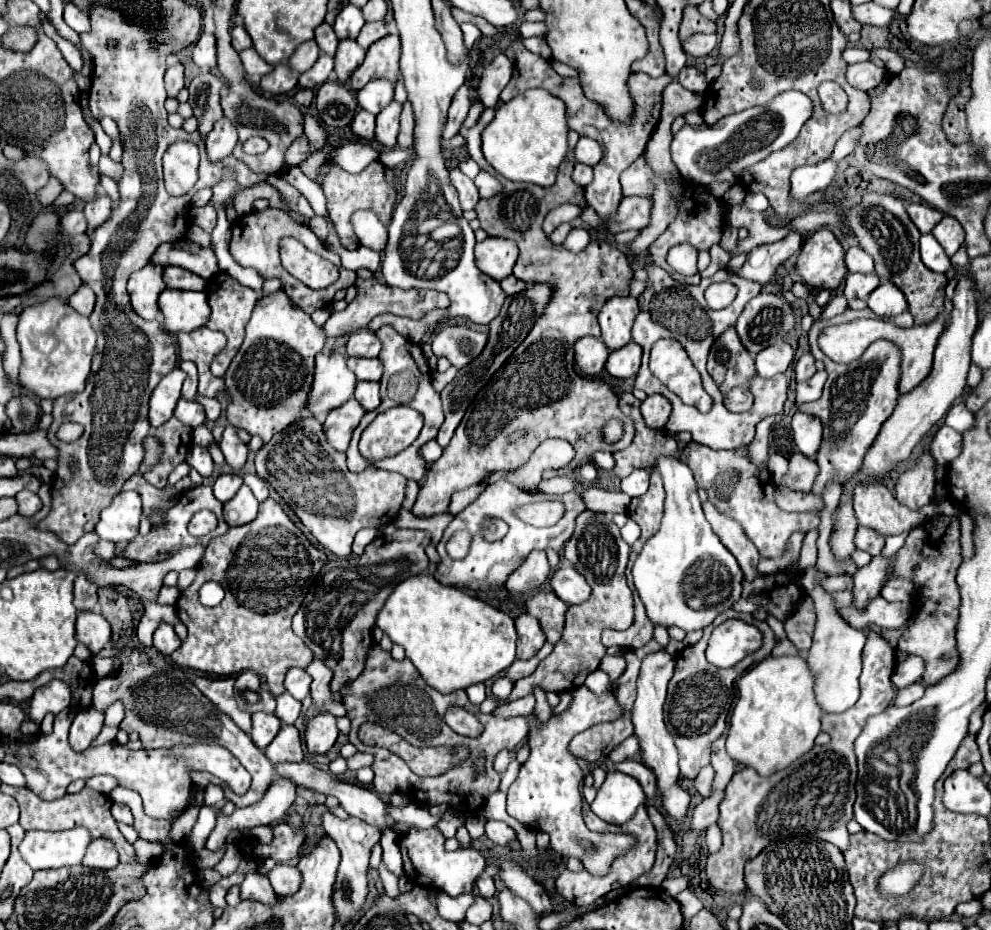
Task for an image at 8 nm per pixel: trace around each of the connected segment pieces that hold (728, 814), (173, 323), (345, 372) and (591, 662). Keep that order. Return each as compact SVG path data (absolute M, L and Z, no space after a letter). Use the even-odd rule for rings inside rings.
M876 631L868 633L868 641L864 645L862 651L862 675L860 675L860 699L854 703L854 707L850 707L844 713L826 713L822 717L822 731L826 731L830 735L828 745L822 747L812 747L808 753L804 753L802 757L798 757L792 765L788 765L786 769L770 775L770 777L762 777L758 775L754 769L744 767L742 771L738 771L732 781L726 787L724 799L720 803L720 817L718 817L718 825L722 829L722 849L716 853L708 855L708 863L706 863L706 877L708 883L716 889L722 889L730 895L738 895L746 889L744 883L744 863L750 857L756 857L758 851L762 851L770 841L782 839L782 837L790 837L790 835L812 835L818 837L822 841L834 843L840 851L846 851L850 847L850 833L846 831L846 823L852 819L852 805L856 799L856 791L854 791L854 783L856 783L856 775L858 775L858 767L856 767L856 753L854 753L854 739L860 735L860 731L864 729L868 717L878 715L882 711L888 709L888 705L892 705L894 697L896 697L896 689L892 687L892 673L896 667L896 653L892 649L892 645Z
M164 289L158 305L166 319L166 331L170 333L194 331L204 327L210 317L208 295L204 291Z
M336 351L318 353L310 391L310 413L324 423L330 409L346 403L354 395L356 383L356 375L346 367L346 355Z
M582 511L576 517L576 529L568 543L564 545L564 557L576 567L578 573L584 575L588 585L592 587L592 595L586 603L568 607L566 611L566 627L558 645L554 645L552 653L540 661L538 669L520 681L514 683L514 689L508 701L520 699L532 693L534 685L540 685L544 691L572 691L584 683L584 679L598 669L600 659L606 653L606 647L600 643L602 629L624 631L634 621L634 599L632 589L626 585L624 569L628 565L630 545L622 539L618 525L606 513Z

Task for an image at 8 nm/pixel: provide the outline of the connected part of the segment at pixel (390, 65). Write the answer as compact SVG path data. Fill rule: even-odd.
M386 35L380 41L372 43L366 51L364 63L352 73L352 89L360 91L374 77L386 77L390 81L396 81L398 59L400 59L398 35Z

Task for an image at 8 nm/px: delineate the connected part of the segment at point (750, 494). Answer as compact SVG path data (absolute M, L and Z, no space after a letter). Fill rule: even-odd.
M688 443L680 457L692 469L698 487L704 487L708 499L718 509L722 509L724 515L734 517L760 551L786 551L786 543L792 531L808 531L820 525L818 515L786 513L776 507L772 477L766 469L758 469L746 459L746 447L736 451L714 451L698 443Z

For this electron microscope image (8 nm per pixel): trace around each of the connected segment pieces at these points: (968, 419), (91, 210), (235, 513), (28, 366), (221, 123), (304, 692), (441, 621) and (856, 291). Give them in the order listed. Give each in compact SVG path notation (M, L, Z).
M960 403L958 407L950 407L946 415L946 425L964 433L966 429L970 429L970 425L974 425L974 415L964 407L964 403Z
M98 195L96 199L88 201L84 205L84 213L86 213L86 219L88 219L88 227L96 229L112 213L112 201L110 201L110 197L108 195Z
M246 485L240 487L240 491L236 493L234 499L224 503L224 521L230 527L250 523L256 517L256 513L258 513L258 501L252 495L250 487L246 487Z
M54 297L42 305L26 307L20 313L18 343L24 359L20 383L34 395L40 399L56 399L66 393L82 391L96 351L96 331L90 319L74 311L68 301Z
M222 115L206 137L206 149L210 161L222 161L224 157L228 157L234 151L236 143L238 143L238 131L234 129L234 123Z
M290 669L284 681L284 687L294 699L302 701L310 695L310 683L312 683L312 677L304 669Z
M414 575L394 587L384 607L378 611L376 627L380 627L382 633L392 639L392 643L404 647L406 657L414 663L424 681L438 691L466 689L474 683L492 679L516 659L516 629L510 615L456 587L438 583L432 575Z
M848 273L844 281L844 297L852 299L868 299L868 295L880 285L880 279L876 273Z

